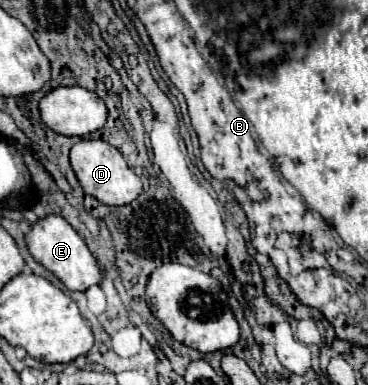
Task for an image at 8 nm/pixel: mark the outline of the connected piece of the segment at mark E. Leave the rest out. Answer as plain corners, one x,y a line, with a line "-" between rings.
56,214
40,218
30,226
30,232
24,236
28,242
28,250
36,262
40,262
46,270
50,270
68,290
86,290
94,284
100,284
100,266
92,252
88,250
86,242
76,234
76,230

